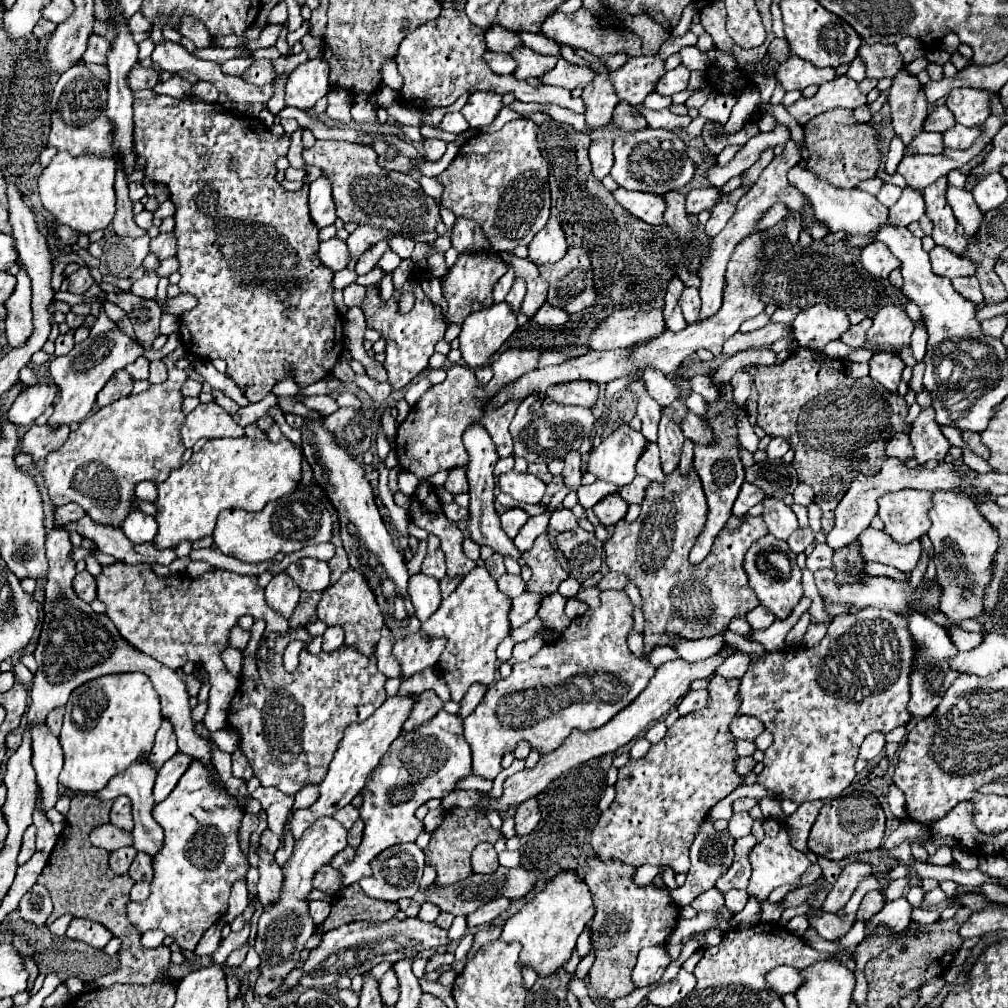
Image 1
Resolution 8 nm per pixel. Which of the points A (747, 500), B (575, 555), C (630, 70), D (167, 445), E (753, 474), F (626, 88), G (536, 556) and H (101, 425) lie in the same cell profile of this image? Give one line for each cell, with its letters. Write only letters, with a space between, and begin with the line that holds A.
A
B
C F
D H
E
G

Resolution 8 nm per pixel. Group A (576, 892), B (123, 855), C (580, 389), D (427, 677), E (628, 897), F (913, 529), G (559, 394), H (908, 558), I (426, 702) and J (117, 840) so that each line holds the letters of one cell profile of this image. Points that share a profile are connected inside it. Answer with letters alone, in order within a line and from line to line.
A
B
C G
D
E
F
H
I
J

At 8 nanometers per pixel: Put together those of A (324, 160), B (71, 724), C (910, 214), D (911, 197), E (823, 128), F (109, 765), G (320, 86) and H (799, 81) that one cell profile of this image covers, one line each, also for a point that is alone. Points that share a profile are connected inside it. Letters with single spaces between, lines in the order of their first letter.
A
B F
C D
E
G
H

